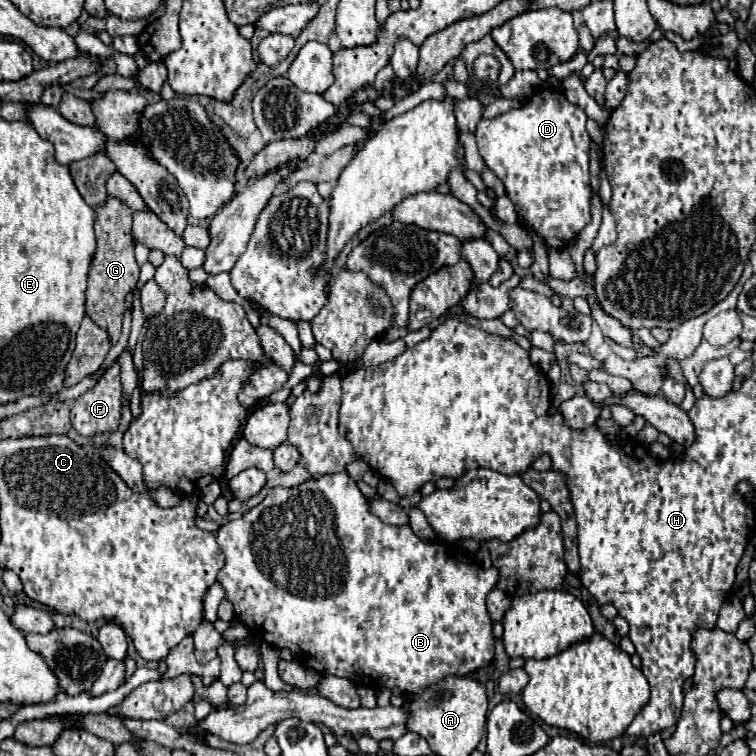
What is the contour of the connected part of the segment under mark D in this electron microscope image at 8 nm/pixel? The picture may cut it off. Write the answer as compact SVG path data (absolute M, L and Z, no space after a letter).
M542 89L542 91L538 91L528 103L524 103L524 105L518 107L518 109L510 109L508 113L502 113L502 115L498 115L498 117L494 117L494 119L480 119L480 123L478 123L476 131L474 131L476 141L478 141L478 151L480 151L482 159L484 159L484 163L486 163L486 165L490 167L490 171L504 183L506 195L508 195L508 199L514 203L516 213L518 213L520 217L524 217L524 225L526 225L528 229L532 229L550 249L554 249L554 247L556 247L556 249L566 247L566 245L590 223L590 195L592 195L592 189L590 189L590 173L588 173L588 143L590 143L590 137L588 137L588 133L586 133L586 119L588 119L586 113L584 113L578 105L570 103L562 91Z

